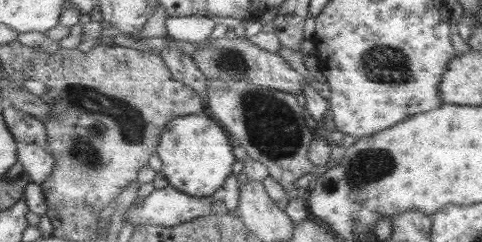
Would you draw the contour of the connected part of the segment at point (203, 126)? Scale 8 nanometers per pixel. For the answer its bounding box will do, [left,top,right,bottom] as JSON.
[156,114,237,198]

